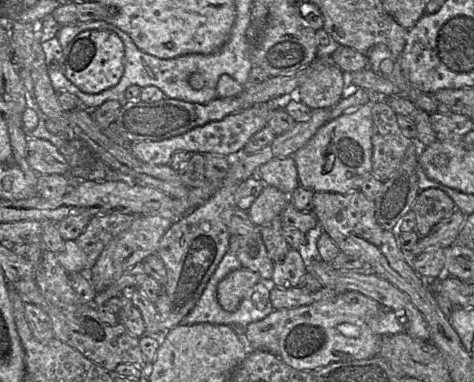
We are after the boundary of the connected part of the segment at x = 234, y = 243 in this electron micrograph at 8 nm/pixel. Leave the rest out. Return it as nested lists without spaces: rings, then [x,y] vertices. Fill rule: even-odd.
[[[260,229],[245,236],[230,236],[229,250],[237,257],[242,268],[258,273],[261,281],[271,280],[274,263],[267,253]]]

